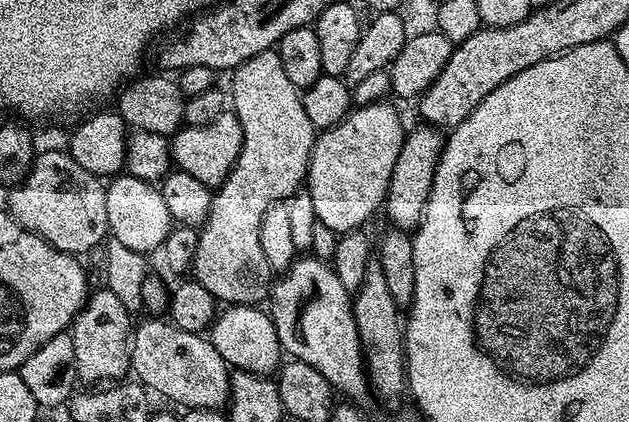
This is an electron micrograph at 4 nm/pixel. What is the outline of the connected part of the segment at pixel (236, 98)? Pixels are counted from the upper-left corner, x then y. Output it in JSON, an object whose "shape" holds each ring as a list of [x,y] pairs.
{"shape":[[[276,51],[255,54],[255,58],[232,69],[231,76],[231,111],[239,118],[239,126],[243,126],[243,144],[231,174],[222,182],[221,187],[213,192],[209,217],[200,225],[197,233],[191,276],[222,305],[257,306],[268,301],[271,295],[269,260],[265,257],[264,246],[261,245],[261,223],[264,222],[272,204],[280,205],[288,201],[289,197],[295,195],[306,183],[315,130],[311,126],[311,118],[307,118],[303,110],[301,92],[291,82],[291,78],[287,78],[287,73],[283,71],[283,62],[279,62]]]}

